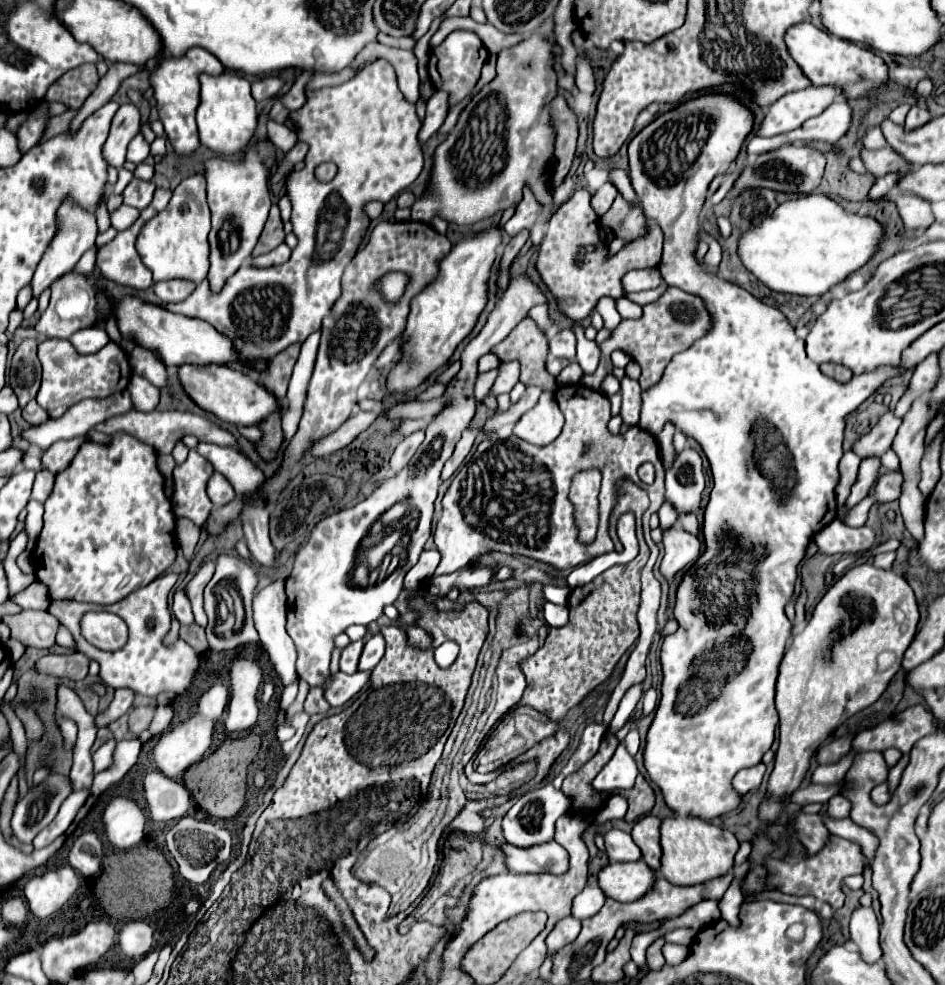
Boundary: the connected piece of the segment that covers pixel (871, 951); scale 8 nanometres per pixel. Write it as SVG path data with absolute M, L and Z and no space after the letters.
M857 907L849 923L850 939L857 945L863 961L881 963L883 951L879 945L879 921L871 907Z

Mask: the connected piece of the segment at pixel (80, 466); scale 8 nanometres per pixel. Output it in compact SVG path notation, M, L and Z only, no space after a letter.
M127 433L111 435L107 445L85 441L71 465L55 479L53 491L45 501L45 525L35 547L35 575L49 587L51 599L115 603L165 573L175 557L175 515L163 491L155 449Z

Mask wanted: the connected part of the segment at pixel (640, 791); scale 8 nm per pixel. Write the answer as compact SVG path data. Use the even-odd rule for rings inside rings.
M637 775L637 783L629 791L617 791L629 799L629 811L627 811L627 821L633 821L635 817L647 813L655 805L655 793L651 785L645 781L643 775Z

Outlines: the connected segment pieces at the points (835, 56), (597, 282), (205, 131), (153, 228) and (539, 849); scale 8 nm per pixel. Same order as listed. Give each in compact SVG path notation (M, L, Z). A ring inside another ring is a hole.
M809 21L789 27L783 35L783 41L793 61L813 85L839 85L843 89L843 97L873 97L875 91L887 81L887 65L881 57L851 41L831 37Z
M575 191L573 197L567 199L553 213L549 227L547 227L547 235L539 249L539 259L537 259L537 271L541 273L541 279L551 289L551 293L557 297L559 311L565 313L569 319L573 319L575 323L585 319L601 297L613 297L613 299L623 297L625 291L621 287L621 277L631 269L657 267L661 261L661 251L663 251L663 247L661 247L663 233L657 225L651 225L651 231L647 237L639 239L633 245L627 245L611 259L605 259L607 249L603 245L597 245L599 217L591 209L589 199L591 199L591 195L587 191ZM587 245L597 245L597 249L593 253L585 253L583 261L577 263L579 249L587 247Z
M223 69L219 75L201 73L199 75L199 107L197 107L197 127L199 141L215 151L217 155L235 155L247 147L255 129L257 129L257 107L251 97L249 81L243 79L237 71Z
M197 173L175 187L169 205L147 221L137 235L137 251L143 265L153 273L153 281L187 279L201 283L209 271L209 229L211 215L205 201L205 181L203 175Z
M557 841L533 845L533 847L515 847L503 843L501 851L505 853L505 863L511 873L565 873L565 849Z

